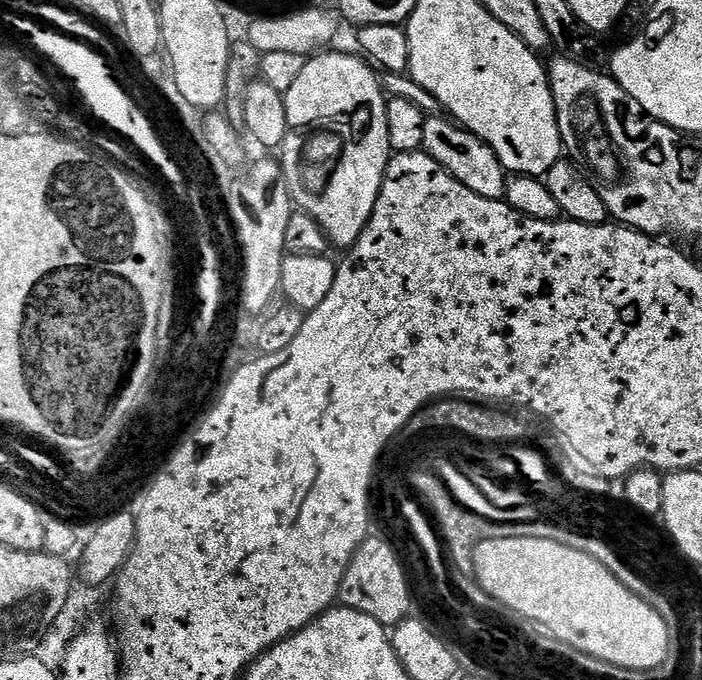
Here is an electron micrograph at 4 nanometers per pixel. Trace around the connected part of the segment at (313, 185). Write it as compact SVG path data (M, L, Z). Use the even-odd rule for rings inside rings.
M330 51L305 59L301 74L282 94L288 133L278 149L278 159L293 205L319 222L329 245L336 247L337 244L340 250L347 250L358 242L366 222L370 222L370 214L374 214L388 162L394 153L386 126L388 100L381 77L375 76L377 73L367 59Z

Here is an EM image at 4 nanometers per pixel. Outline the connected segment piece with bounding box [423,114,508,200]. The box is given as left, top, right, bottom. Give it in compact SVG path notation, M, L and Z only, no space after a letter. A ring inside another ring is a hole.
M429 115L423 151L433 156L458 182L462 182L462 186L474 190L474 194L482 194L482 198L491 200L504 200L504 187L508 185L508 176L500 165L499 158L485 140L480 140L467 128L443 115Z

